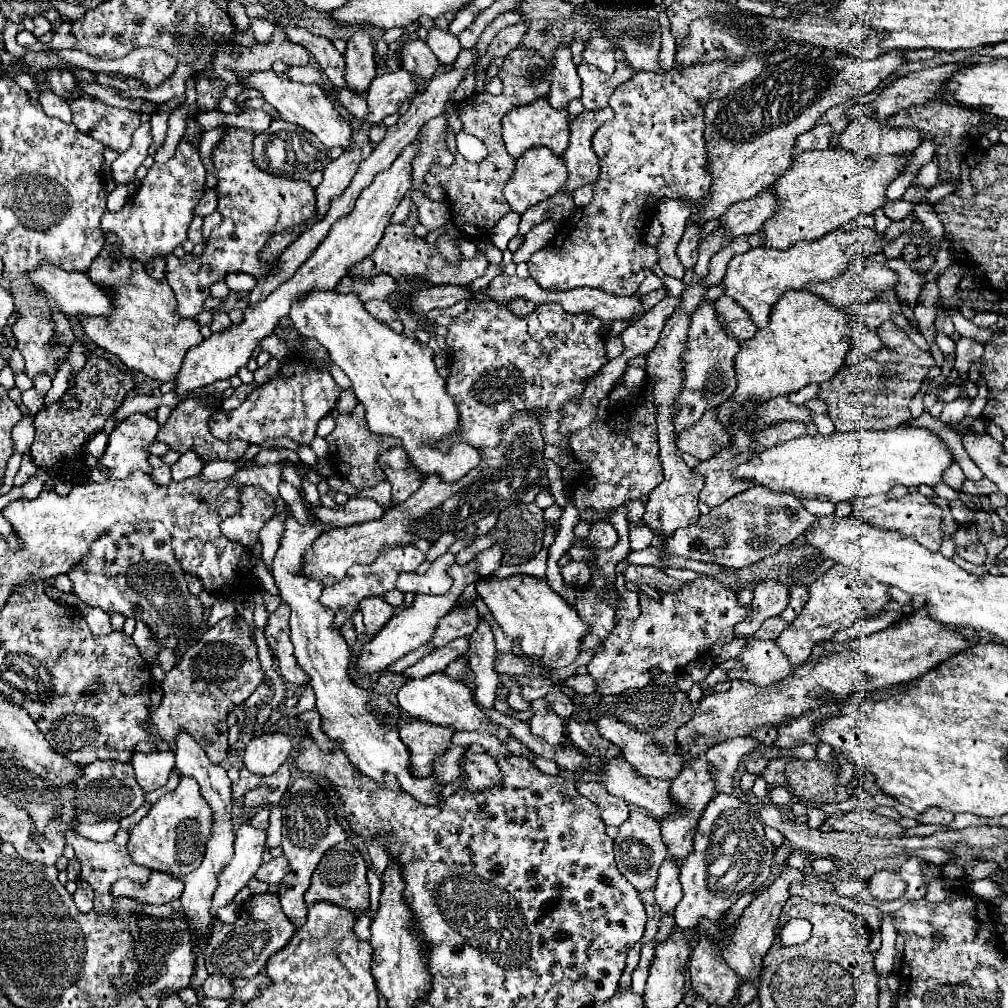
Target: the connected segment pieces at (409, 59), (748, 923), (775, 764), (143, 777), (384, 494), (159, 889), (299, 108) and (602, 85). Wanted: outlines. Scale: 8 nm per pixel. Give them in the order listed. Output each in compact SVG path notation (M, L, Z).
M414 40L406 46L402 46L400 50L402 50L402 66L412 76L416 76L418 82L426 82L426 80L434 78L436 70L440 68L440 62L436 60L436 56L432 54L432 50L428 48L426 42Z
M786 868L782 872L782 876L778 880L774 880L774 884L770 888L766 888L760 896L756 896L750 906L744 910L742 918L738 920L734 932L728 936L728 946L720 950L722 958L728 962L728 966L740 976L742 982L754 982L760 972L762 972L762 958L768 952L768 948L772 946L772 938L774 938L774 928L776 928L776 918L780 916L780 910L784 906L784 902L790 898L788 888L792 882L802 880L804 874L792 868Z
M772 758L768 760L768 766L766 770L762 772L762 778L766 780L766 784L770 788L776 788L776 786L784 786L784 766L788 764L788 760L792 758Z
M152 752L152 754L134 754L132 766L136 772L136 782L144 792L162 788L168 782L168 776L174 768L172 752Z
M382 482L382 484L374 486L374 488L364 488L364 490L360 490L360 496L368 496L368 498L372 496L378 504L384 504L384 502L390 500L390 484Z
M150 874L146 884L134 882L130 878L122 878L112 884L112 896L126 896L144 904L168 904L180 898L184 890L184 882L176 882L176 878L168 878L168 874Z
M274 70L250 72L248 78L244 78L240 84L246 86L246 88L256 88L262 94L262 98L276 108L278 116L284 122L292 122L292 124L304 126L306 130L316 134L326 148L342 146L344 150L348 150L348 144L352 140L352 126L338 114L338 110L334 108L334 104L328 100L328 96L324 94L324 90L318 84L294 82L286 74L278 74Z
M618 62L612 76L606 76L602 70L598 70L590 64L580 64L578 66L578 76L582 80L584 110L602 110L602 108L606 108L612 92L620 84L628 82L632 78L632 74L634 74L634 70L626 62Z

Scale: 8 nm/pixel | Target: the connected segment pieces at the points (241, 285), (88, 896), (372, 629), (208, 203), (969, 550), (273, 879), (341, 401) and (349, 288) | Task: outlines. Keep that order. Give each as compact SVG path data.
M234 272L234 274L228 274L228 278L224 280L228 284L228 288L232 292L250 292L252 286L256 286L256 278L250 276L250 274L240 274L240 272Z
M78 882L78 890L74 894L74 902L78 906L80 912L90 912L94 906L94 894L92 894L92 888L86 884L86 882Z
M364 598L364 602L360 602L360 612L364 616L366 632L374 636L392 618L394 608L388 602L384 602L382 598Z
M206 190L204 196L202 196L202 200L200 200L198 206L196 206L196 216L206 218L206 216L212 214L214 210L216 210L216 192L214 192L214 190Z
M964 546L964 548L956 548L956 552L972 564L984 564L984 560L986 560L986 558L982 558L986 554L982 546Z
M278 856L278 858L272 858L270 862L262 864L254 878L260 880L260 882L266 882L266 884L278 884L284 874L288 874L288 862L284 862L284 856Z
M346 390L346 392L340 392L340 398L338 398L338 404L336 404L336 410L340 414L350 414L354 410L354 406L358 404L358 398L352 390Z
M376 274L370 278L356 278L356 276L346 276L338 282L336 290L338 292L358 292L362 302L368 302L372 298L380 298L380 300L388 300L388 294L392 294L392 290L398 288L398 280L390 274Z

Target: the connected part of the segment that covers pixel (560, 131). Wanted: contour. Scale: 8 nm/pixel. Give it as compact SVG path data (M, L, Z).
M538 98L532 106L522 106L516 110L510 110L506 118L502 120L502 138L506 144L508 154L518 160L526 150L536 146L550 148L556 156L562 156L562 152L568 148L568 136L570 136L570 122L566 110L552 110L548 106L546 98Z

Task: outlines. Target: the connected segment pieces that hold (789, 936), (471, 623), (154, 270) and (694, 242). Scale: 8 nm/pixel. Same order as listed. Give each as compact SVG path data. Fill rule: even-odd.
M792 920L782 930L782 944L802 944L802 940L810 938L810 924L804 920Z
M472 606L472 610L456 610L454 608L450 614L446 614L438 622L438 626L436 626L436 630L430 638L430 644L432 644L434 650L442 648L442 646L446 646L448 642L452 642L456 638L470 636L472 630L476 630L476 626L478 626L476 606Z
M156 256L154 260L150 260L150 262L146 264L146 270L148 270L148 274L150 274L152 278L164 280L164 266L166 266L164 256Z
M688 226L680 244L678 244L678 260L686 270L692 270L696 266L698 260L698 238L700 238L702 230L696 230L696 226Z

